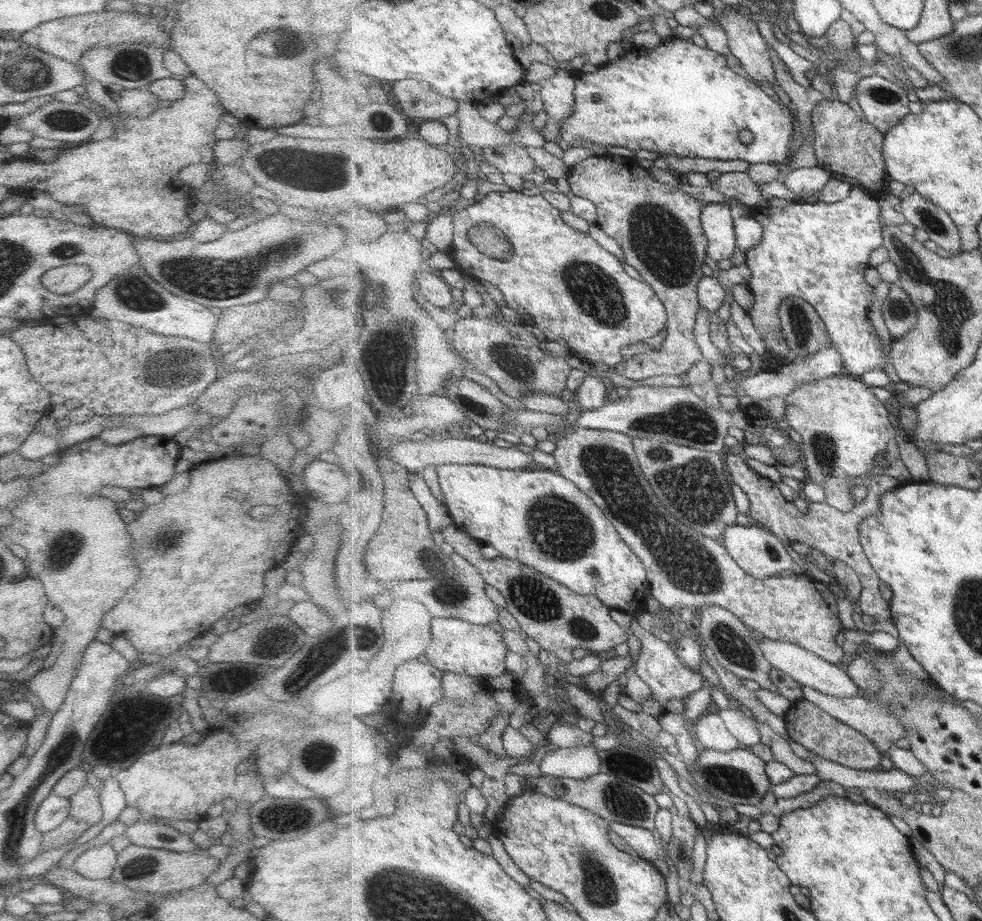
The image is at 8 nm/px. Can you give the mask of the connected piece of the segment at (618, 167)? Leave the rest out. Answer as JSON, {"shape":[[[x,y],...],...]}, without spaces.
{"shape":[[[596,154],[577,163],[567,177],[573,194],[589,199],[597,205],[599,226],[623,250],[624,260],[654,288],[668,312],[667,335],[655,352],[639,353],[626,362],[623,375],[631,380],[649,376],[678,375],[684,379],[689,369],[705,359],[694,333],[697,314],[701,309],[698,288],[703,275],[703,264],[708,256],[708,239],[702,224],[704,202],[689,196],[678,186],[669,186],[655,180],[649,170],[639,166],[635,158],[611,154]]]}

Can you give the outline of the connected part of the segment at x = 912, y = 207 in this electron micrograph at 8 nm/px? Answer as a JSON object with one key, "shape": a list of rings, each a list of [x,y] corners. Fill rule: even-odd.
{"shape":[[[919,191],[903,197],[898,210],[907,222],[926,231],[929,239],[949,252],[951,257],[963,253],[963,241],[956,222],[947,211],[923,197]]]}

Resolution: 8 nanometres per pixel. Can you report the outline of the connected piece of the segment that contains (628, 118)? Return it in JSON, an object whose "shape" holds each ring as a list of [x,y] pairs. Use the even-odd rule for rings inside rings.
{"shape":[[[670,37],[659,48],[655,50],[647,50],[646,48],[637,49],[631,46],[628,49],[623,49],[621,58],[618,61],[613,61],[605,67],[597,68],[592,73],[574,72],[576,78],[575,112],[563,122],[561,125],[561,145],[564,148],[580,146],[580,140],[589,140],[595,145],[604,147],[623,146],[631,150],[649,150],[653,152],[679,155],[684,157],[704,158],[709,160],[743,160],[751,163],[769,163],[782,167],[783,163],[789,159],[791,140],[793,140],[793,132],[798,130],[797,118],[795,112],[791,111],[787,106],[784,106],[776,99],[769,91],[762,88],[757,82],[752,82],[739,76],[737,72],[733,72],[727,66],[727,58],[723,53],[714,52],[705,46],[699,46],[691,39],[677,39]],[[741,130],[749,130],[754,138],[751,143],[743,144],[739,140],[739,132]]]}

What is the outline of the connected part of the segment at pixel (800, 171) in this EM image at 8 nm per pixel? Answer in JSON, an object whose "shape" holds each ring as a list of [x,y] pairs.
{"shape":[[[801,167],[791,170],[783,176],[783,183],[797,196],[804,197],[810,192],[818,194],[827,186],[827,182],[833,177],[833,172],[823,167]]]}

